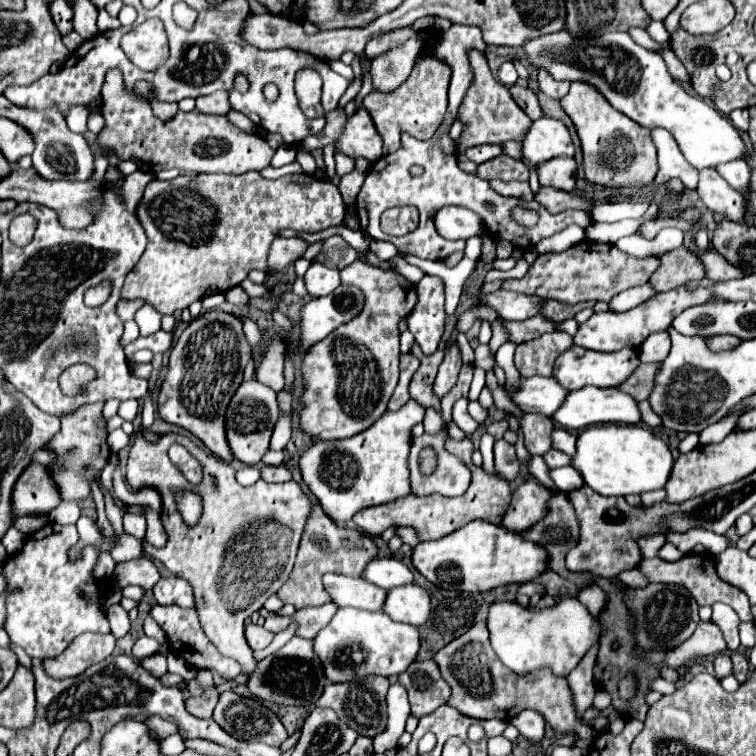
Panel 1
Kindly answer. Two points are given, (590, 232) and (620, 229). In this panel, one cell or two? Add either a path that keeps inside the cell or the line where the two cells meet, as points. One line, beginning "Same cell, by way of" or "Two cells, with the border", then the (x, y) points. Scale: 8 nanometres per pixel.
Same cell, by way of (605, 232)

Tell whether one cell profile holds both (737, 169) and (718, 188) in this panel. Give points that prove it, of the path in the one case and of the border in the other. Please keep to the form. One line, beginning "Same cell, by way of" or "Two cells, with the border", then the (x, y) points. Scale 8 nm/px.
Two cells, with the border (714, 168), (731, 187), (745, 195)

